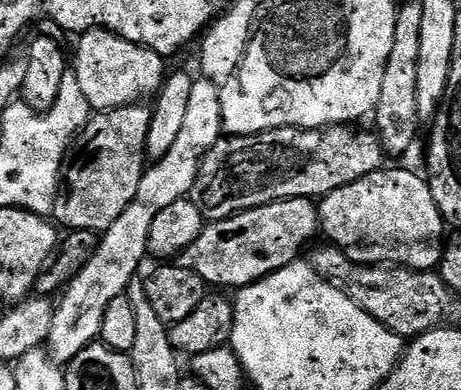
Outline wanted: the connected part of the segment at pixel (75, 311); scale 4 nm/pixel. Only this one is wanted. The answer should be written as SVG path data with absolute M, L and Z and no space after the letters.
M205 78L195 79L185 121L176 142L165 156L147 167L146 173L142 175L140 190L136 190L136 198L132 198L128 210L124 210L124 214L120 214L120 218L116 218L116 222L112 222L112 226L101 233L96 254L92 254L92 262L88 262L88 266L80 270L78 277L68 285L64 295L57 301L48 351L59 365L69 364L76 358L76 354L80 354L99 339L108 302L125 293L131 280L139 275L138 267L141 266L142 259L147 259L148 230L152 230L156 214L172 206L172 202L189 197L202 159L223 135L222 89Z

